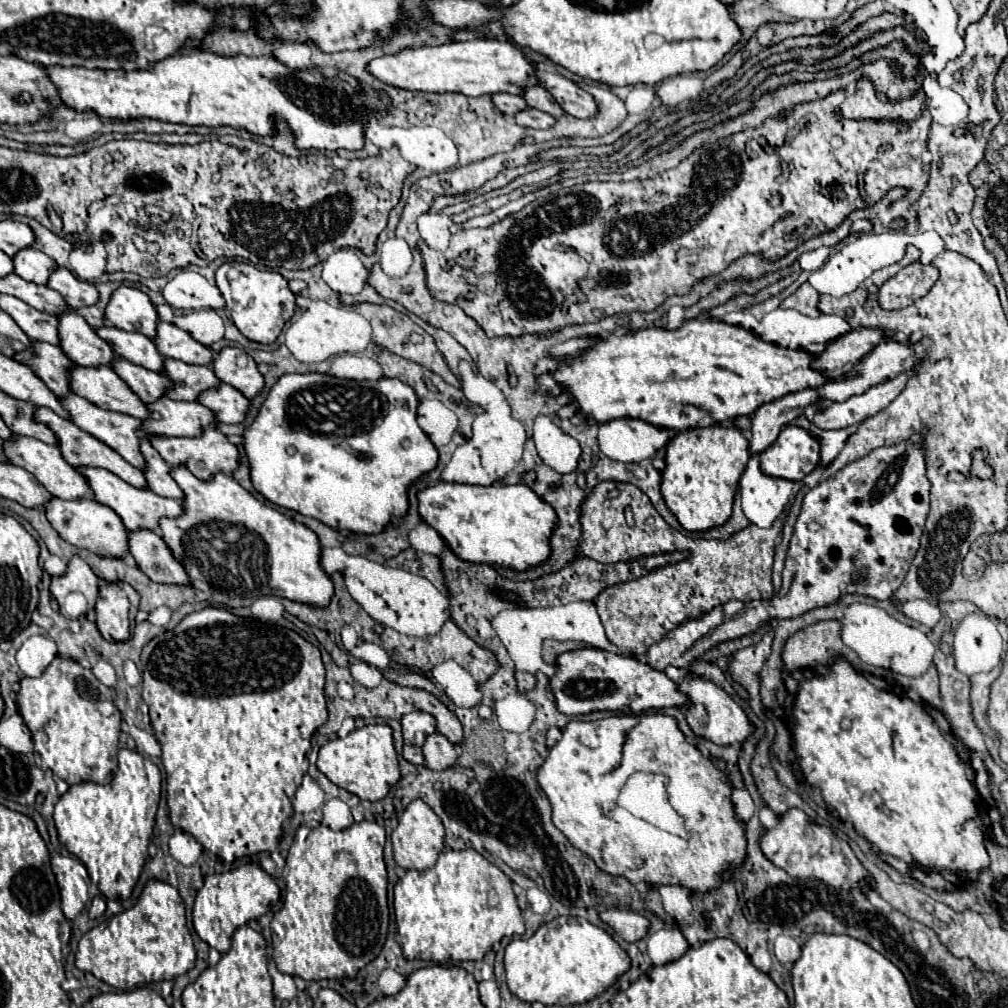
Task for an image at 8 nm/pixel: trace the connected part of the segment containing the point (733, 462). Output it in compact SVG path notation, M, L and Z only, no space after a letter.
M735 427L689 429L677 433L667 445L665 469L661 471L661 493L683 529L701 533L725 525L733 515L739 477L749 461L749 441Z

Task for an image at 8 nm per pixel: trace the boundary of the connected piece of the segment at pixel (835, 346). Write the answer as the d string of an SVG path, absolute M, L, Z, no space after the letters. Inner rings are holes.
M853 329L817 355L813 367L831 375L843 375L851 369L851 365L855 365L855 361L863 361L863 357L867 357L867 353L871 353L871 349L885 339L887 333L883 329Z

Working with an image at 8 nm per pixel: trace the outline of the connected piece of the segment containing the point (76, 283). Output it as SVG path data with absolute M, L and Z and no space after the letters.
M55 269L47 287L59 291L73 309L91 307L99 301L99 291L95 289L95 285L75 277L69 269Z

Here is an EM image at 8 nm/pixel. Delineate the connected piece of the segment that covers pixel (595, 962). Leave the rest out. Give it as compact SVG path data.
M557 917L541 925L531 939L511 941L505 949L505 971L511 993L527 1003L575 1005L591 1001L629 969L627 953L603 929L581 917Z

